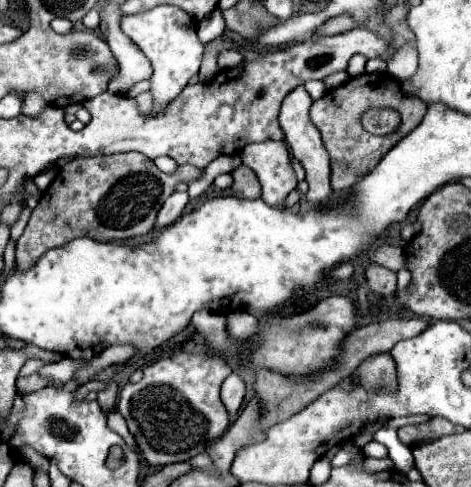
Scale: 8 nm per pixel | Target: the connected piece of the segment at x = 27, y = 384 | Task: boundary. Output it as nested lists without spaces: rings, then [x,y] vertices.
[[[31,374],[31,376],[25,376],[25,378],[19,378],[17,380],[17,390],[19,394],[29,394],[29,392],[37,392],[37,390],[43,390],[45,386],[49,386],[49,380],[43,378],[43,376],[37,376],[37,374]]]

